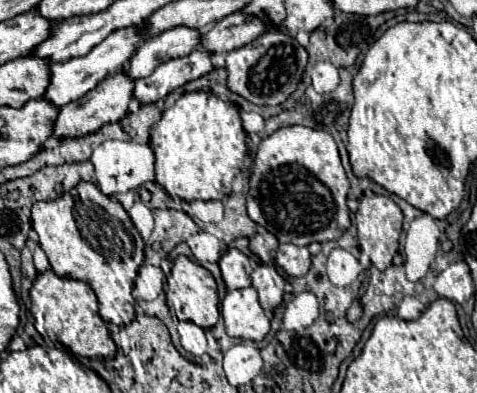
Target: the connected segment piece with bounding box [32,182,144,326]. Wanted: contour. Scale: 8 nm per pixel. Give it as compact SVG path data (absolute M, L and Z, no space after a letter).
M82 182L76 186L76 196L74 196L74 192L66 192L52 202L36 202L32 206L32 228L40 236L40 246L48 254L52 270L58 276L76 278L76 280L88 282L92 286L92 290L98 296L100 316L104 322L112 322L116 326L126 326L134 320L136 300L132 296L132 288L134 288L138 270L144 262L144 240L142 240L140 232L134 228L130 216L126 214L126 210L122 208L122 204L118 200L104 196L94 184Z

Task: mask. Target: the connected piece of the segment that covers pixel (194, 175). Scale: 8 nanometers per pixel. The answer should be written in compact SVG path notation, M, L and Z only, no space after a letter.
M186 92L168 108L150 134L156 156L156 182L180 200L222 200L245 165L246 132L238 108L208 92Z

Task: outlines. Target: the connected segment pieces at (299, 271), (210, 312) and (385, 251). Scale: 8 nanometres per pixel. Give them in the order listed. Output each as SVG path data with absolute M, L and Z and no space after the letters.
M280 244L276 252L276 264L284 268L288 276L304 276L310 270L310 252L294 244Z
M178 256L172 268L172 274L168 278L168 286L174 284L174 298L170 298L174 302L174 306L178 306L176 316L178 320L188 320L198 324L200 328L212 328L220 318L218 290L216 290L216 282L212 278L212 274L202 268L200 264L188 260L186 256Z
M374 194L368 198L360 198L360 206L356 210L356 228L360 250L368 254L368 258L378 270L386 270L392 264L394 254L398 252L398 238L402 232L402 210L388 196Z

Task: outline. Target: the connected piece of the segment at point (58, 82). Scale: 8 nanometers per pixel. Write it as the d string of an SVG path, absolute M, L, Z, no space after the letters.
M130 26L130 30L116 30L114 34L110 34L106 38L106 42L100 42L98 46L94 46L94 50L90 50L90 54L86 54L86 56L78 56L78 58L70 58L68 62L52 64L50 66L50 84L42 98L48 100L50 104L54 104L56 108L64 106L66 102L78 100L80 96L90 92L98 82L102 82L104 78L122 70L122 66L126 66L126 62L130 60L130 54L134 54L134 48L140 42L142 42L142 36L138 36L136 28Z

